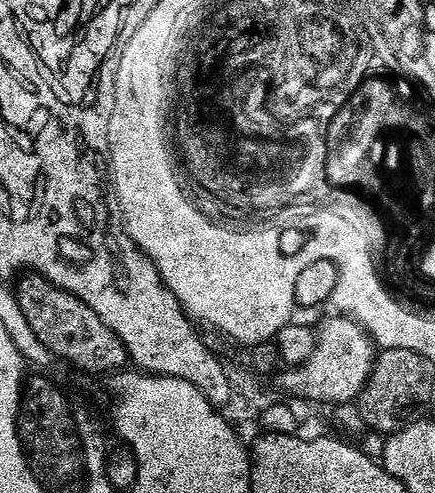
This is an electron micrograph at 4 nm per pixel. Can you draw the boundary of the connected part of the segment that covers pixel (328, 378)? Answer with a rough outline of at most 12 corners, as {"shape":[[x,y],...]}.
{"shape":[[353,319],[318,328],[307,363],[278,376],[296,400],[354,404],[377,347]]}

